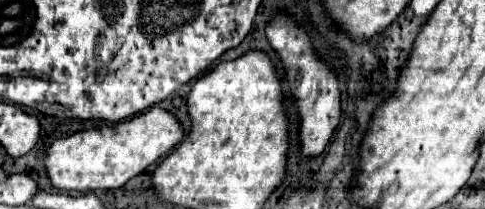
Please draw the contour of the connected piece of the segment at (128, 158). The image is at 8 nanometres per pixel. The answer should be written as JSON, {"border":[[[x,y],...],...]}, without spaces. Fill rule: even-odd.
{"border":[[[151,107],[149,111],[129,117],[121,123],[99,123],[97,127],[57,139],[49,147],[45,171],[51,179],[51,185],[61,191],[111,191],[123,187],[129,179],[143,173],[157,159],[167,155],[183,137],[183,129],[171,113]]]}

